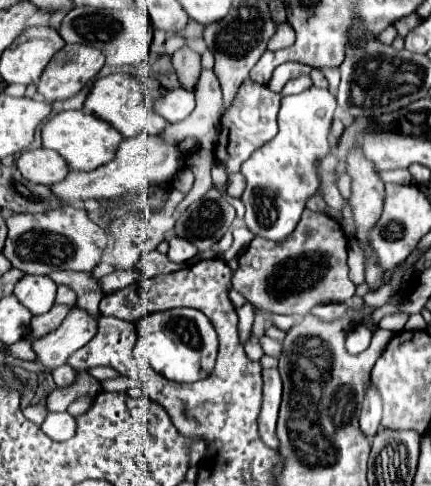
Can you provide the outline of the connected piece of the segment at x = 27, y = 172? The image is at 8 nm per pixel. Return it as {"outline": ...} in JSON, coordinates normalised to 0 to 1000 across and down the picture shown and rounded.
{"outline":[[[104,302],[53,311],[39,327],[39,348],[58,368],[95,381],[123,381],[160,360],[160,340],[151,335],[151,327]]]}

